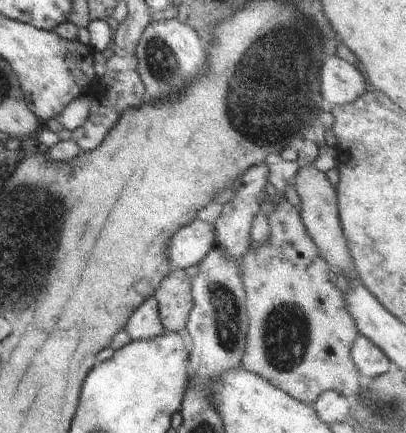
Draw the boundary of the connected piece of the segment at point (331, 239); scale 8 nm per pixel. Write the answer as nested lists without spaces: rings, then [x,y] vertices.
[[[314,164],[305,165],[298,167],[294,182],[300,199],[300,216],[312,241],[319,247],[325,259],[336,269],[339,277],[345,279],[349,274],[357,276],[341,227],[336,189],[327,174],[321,172]]]

